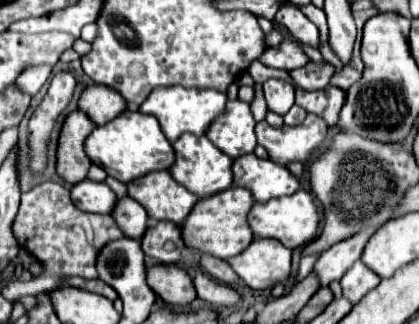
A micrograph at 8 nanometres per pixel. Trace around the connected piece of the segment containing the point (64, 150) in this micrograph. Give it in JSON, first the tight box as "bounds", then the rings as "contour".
{"bounds":[56,111,96,185],"contour":[[[72,111],[62,125],[56,149],[56,173],[70,185],[76,185],[86,179],[90,169],[90,159],[84,153],[84,139],[92,133],[96,125],[82,113]]]}

